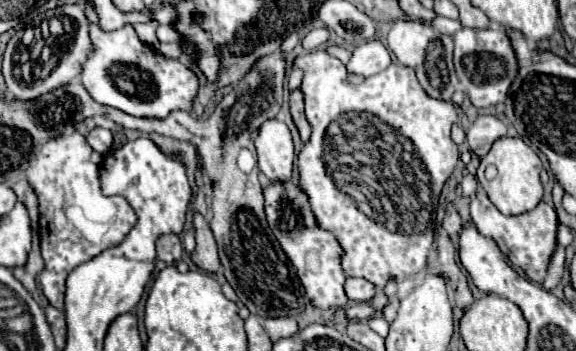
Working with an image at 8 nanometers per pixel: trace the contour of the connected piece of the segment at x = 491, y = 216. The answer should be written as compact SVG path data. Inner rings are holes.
M478 186L478 192L470 204L470 212L472 212L472 220L476 224L476 228L484 234L490 236L500 250L504 252L504 256L516 266L520 268L530 280L534 282L542 282L546 278L546 268L548 268L548 260L556 248L556 226L558 226L558 218L554 208L550 208L546 202L540 202L534 210L524 212L520 216L504 216L486 196L486 192Z

